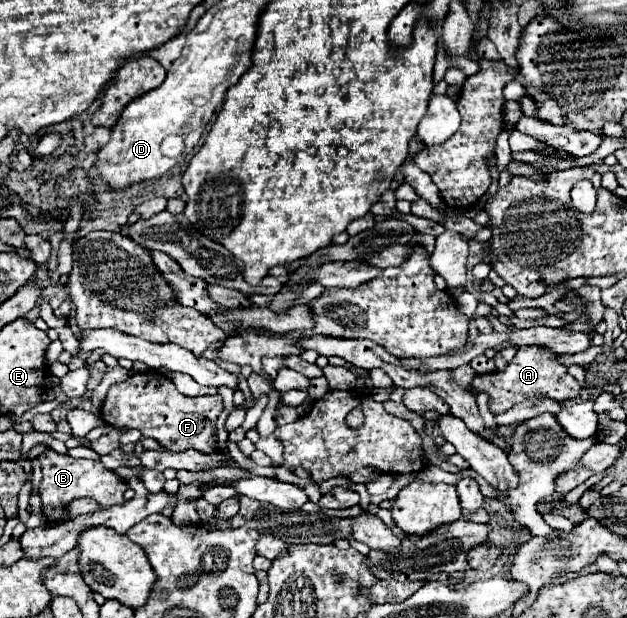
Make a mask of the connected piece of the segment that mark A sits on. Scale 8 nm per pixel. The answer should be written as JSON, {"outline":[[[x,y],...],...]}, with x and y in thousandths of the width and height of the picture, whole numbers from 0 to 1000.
{"outline":[[[829,560],[826,573],[810,586],[804,599],[788,599],[781,605],[759,605],[756,618],[750,621],[753,638],[775,634],[778,638],[778,657],[785,670],[801,670],[813,663],[820,654],[829,654],[836,647],[852,647],[858,654],[868,644],[880,644],[887,650],[915,647],[925,641],[925,621],[919,612],[912,612],[900,589],[890,586],[890,573],[884,566],[868,560]]]}

